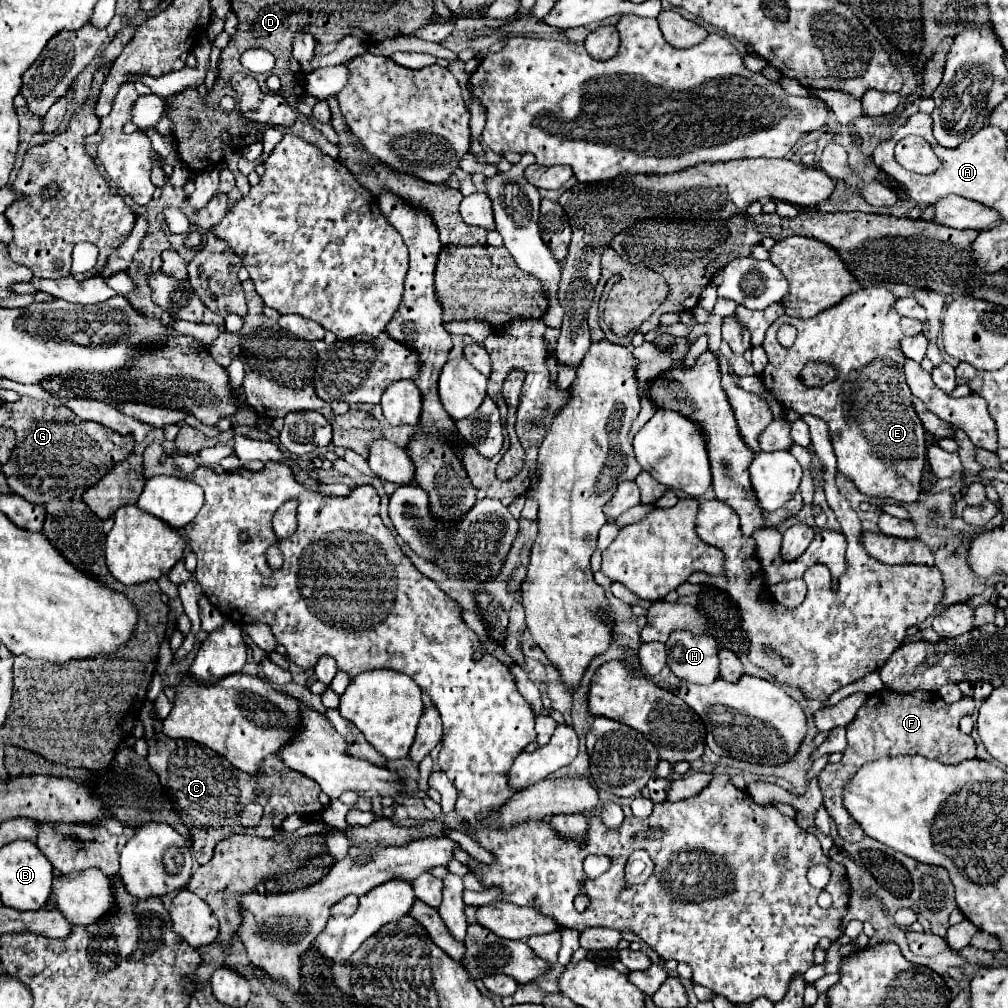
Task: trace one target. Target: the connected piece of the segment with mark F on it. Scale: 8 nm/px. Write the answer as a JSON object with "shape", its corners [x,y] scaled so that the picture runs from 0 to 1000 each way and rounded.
{"shape":[[[873,684],[859,693],[851,703],[849,711],[839,719],[841,741],[831,757],[823,757],[812,769],[812,779],[817,789],[815,799],[831,820],[831,828],[837,834],[855,834],[859,826],[845,813],[841,803],[835,797],[837,779],[845,773],[851,761],[883,749],[915,749],[919,753],[929,753],[933,757],[952,757],[956,753],[968,751],[968,737],[962,729],[956,729],[950,721],[954,709],[964,707],[966,695],[954,691],[950,697],[937,697],[931,688],[925,686],[907,686],[907,688],[889,688],[885,684]]]}

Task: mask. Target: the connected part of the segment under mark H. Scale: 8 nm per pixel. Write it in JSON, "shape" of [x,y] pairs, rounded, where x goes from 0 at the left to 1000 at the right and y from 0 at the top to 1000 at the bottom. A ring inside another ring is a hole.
{"shape":[[[667,626],[661,638],[663,662],[677,676],[706,678],[712,666],[712,640],[704,630],[687,630],[685,626]]]}

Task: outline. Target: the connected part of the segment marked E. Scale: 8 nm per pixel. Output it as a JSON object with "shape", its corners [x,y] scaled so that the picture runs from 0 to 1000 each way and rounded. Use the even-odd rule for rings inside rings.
{"shape":[[[863,285],[837,295],[831,303],[806,316],[772,314],[764,322],[756,342],[762,350],[756,380],[776,404],[819,418],[831,453],[831,467],[841,473],[853,489],[905,499],[913,489],[919,457],[919,428],[905,402],[905,390],[897,374],[899,354],[893,346],[893,336],[911,332],[917,320],[885,309],[885,299],[887,293],[881,287]],[[778,320],[792,326],[786,344],[776,344],[770,336]],[[806,356],[823,360],[831,374],[817,384],[800,384],[794,376],[794,368]]]}

